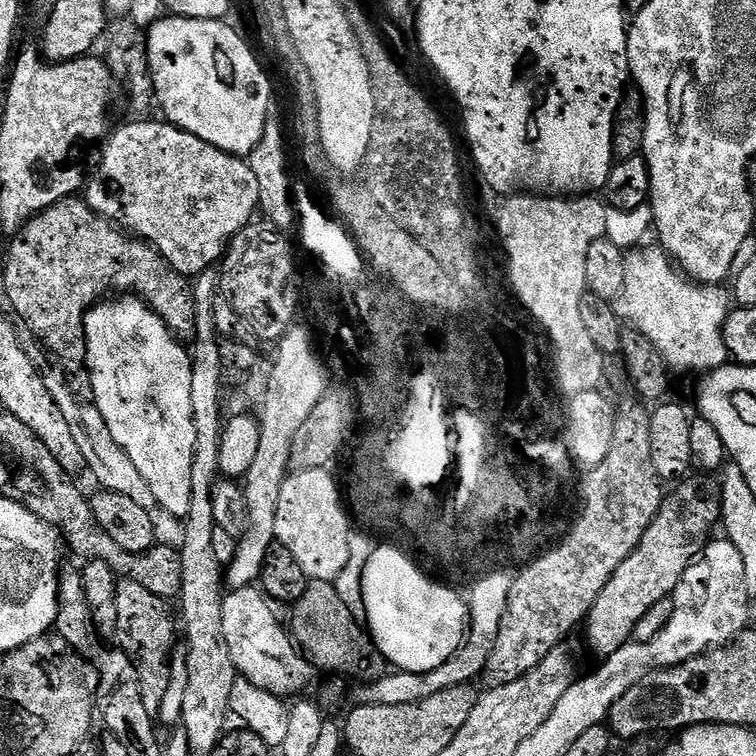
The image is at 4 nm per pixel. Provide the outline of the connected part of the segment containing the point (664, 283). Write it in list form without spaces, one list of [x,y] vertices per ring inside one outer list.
[[[640,246],[627,257],[626,282],[618,301],[618,311],[625,321],[633,320],[635,331],[646,334],[666,358],[673,373],[700,372],[707,374],[729,363],[728,347],[724,341],[724,323],[733,311],[734,300],[724,286],[705,286],[681,272],[679,267],[659,247]]]

